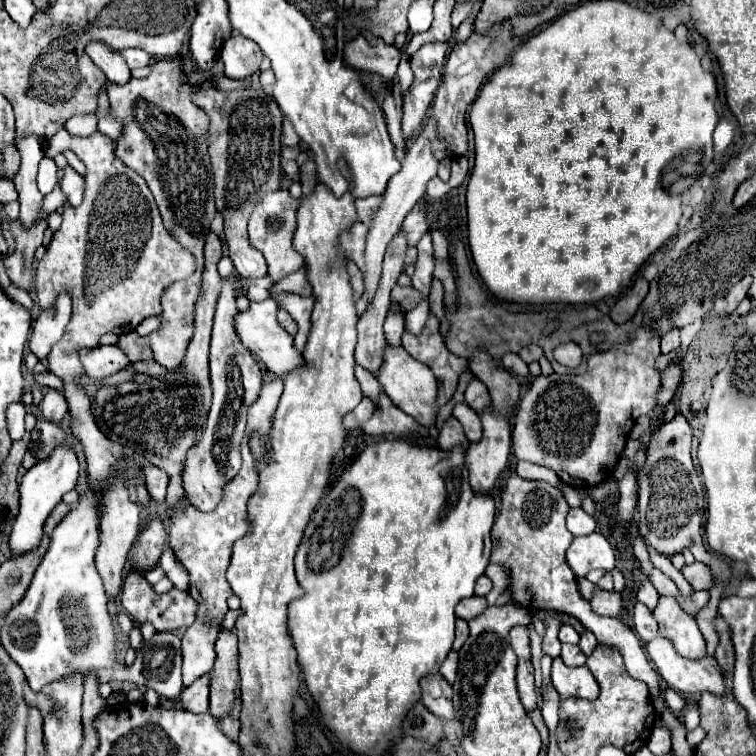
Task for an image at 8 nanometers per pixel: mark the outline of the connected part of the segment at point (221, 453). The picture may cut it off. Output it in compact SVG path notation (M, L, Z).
M235 279L223 281L223 291L217 303L215 323L213 323L213 335L211 335L211 351L209 351L209 377L211 377L211 389L213 389L213 401L209 409L209 425L205 425L205 431L201 439L187 451L187 457L183 461L183 489L189 499L189 503L199 511L213 511L221 497L223 487L239 473L241 469L241 439L245 435L245 423L247 423L247 409L257 401L261 391L261 371L255 363L253 355L241 347L241 341L237 339L237 333L233 331L233 315L239 311L235 307Z

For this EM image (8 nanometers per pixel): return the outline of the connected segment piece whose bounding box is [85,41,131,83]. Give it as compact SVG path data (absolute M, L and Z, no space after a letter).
M91 41L91 43L87 43L85 53L107 75L107 79L111 83L125 83L127 79L131 79L131 71L127 67L123 55L119 51L113 51L113 49L105 47L105 43Z

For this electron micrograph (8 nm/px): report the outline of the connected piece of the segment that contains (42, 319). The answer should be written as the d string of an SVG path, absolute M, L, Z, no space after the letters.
M61 293L57 297L57 303L53 303L49 311L43 311L35 321L35 327L29 339L29 351L39 361L47 359L51 347L61 339L63 329L69 323L69 315L71 315L71 299L69 295Z

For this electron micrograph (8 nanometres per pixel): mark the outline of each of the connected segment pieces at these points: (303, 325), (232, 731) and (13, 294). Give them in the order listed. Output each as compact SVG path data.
M285 295L281 299L283 299L283 305L287 307L287 311L297 321L298 332L294 336L294 346L298 351L302 352L311 328L311 313L315 304L315 298L313 296Z
M239 695L235 697L235 705L233 705L233 711L231 711L231 715L227 715L225 719L221 719L219 721L219 727L221 727L221 731L225 731L225 735L229 735L229 739L233 739L233 741L237 741L237 735L239 735L239 727L241 727L241 723L239 723L239 707L241 705L241 701L239 701Z
M10 283L9 287L5 289L5 293L10 299L21 304L25 309L31 312L33 308L33 302L27 291L19 289Z

